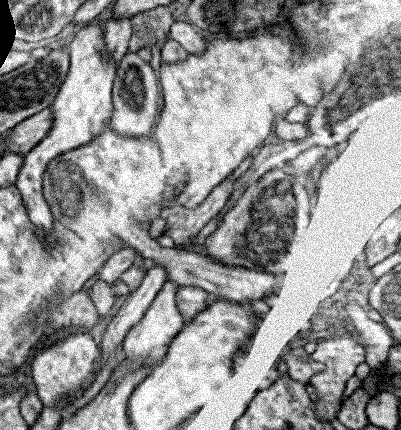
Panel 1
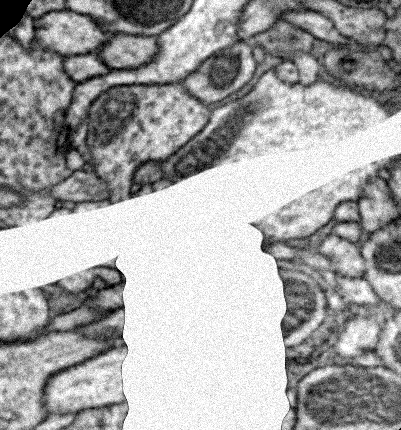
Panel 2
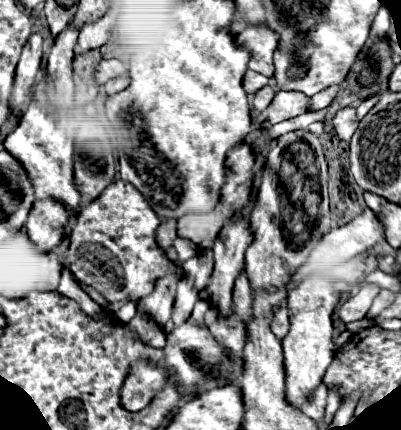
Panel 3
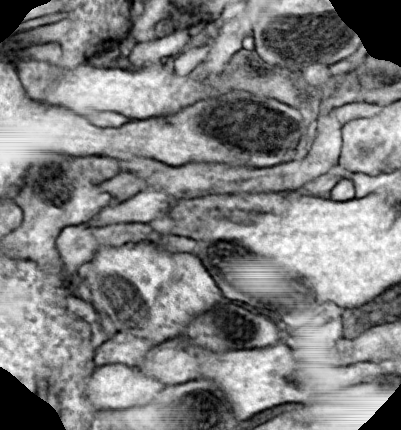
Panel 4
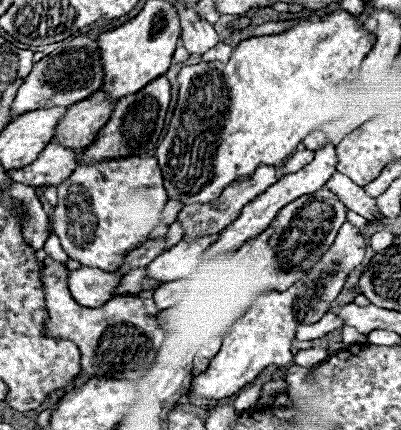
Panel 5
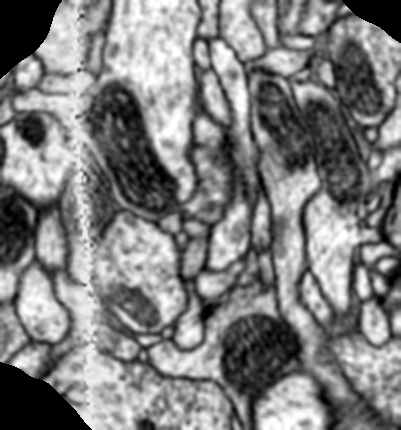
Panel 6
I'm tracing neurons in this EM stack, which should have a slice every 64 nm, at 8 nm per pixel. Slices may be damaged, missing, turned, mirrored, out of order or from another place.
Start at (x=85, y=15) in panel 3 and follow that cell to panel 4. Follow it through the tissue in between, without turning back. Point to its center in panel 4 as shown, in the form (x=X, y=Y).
(x=398, y=364)

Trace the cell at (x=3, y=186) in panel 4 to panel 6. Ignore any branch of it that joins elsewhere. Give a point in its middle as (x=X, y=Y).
(x=288, y=424)

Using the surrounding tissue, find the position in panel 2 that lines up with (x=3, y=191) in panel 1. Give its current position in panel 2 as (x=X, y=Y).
(x=61, y=77)

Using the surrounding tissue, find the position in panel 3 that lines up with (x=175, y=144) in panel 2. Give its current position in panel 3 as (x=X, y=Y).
(x=143, y=212)

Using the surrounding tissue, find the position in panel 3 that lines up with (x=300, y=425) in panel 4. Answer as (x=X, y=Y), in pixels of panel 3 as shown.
(x=14, y=76)

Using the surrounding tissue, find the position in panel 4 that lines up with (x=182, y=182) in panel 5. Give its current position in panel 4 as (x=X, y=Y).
(x=219, y=259)

